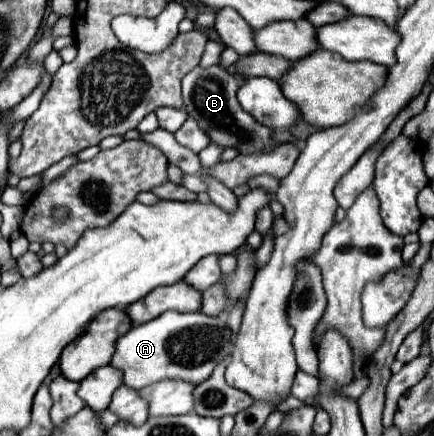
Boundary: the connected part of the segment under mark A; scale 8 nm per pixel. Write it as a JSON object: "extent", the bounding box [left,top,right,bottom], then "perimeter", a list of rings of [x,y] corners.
{"extent":[110,311,232,391],"perimeter":[[[166,311],[160,317],[132,327],[126,335],[118,337],[116,341],[116,351],[112,355],[110,365],[114,369],[120,369],[124,373],[124,385],[140,391],[156,381],[162,379],[184,379],[184,381],[192,381],[192,383],[202,383],[206,381],[214,367],[232,353],[232,333],[226,325],[226,321],[220,321],[220,317],[208,317],[204,313],[176,313],[176,311]]]}

